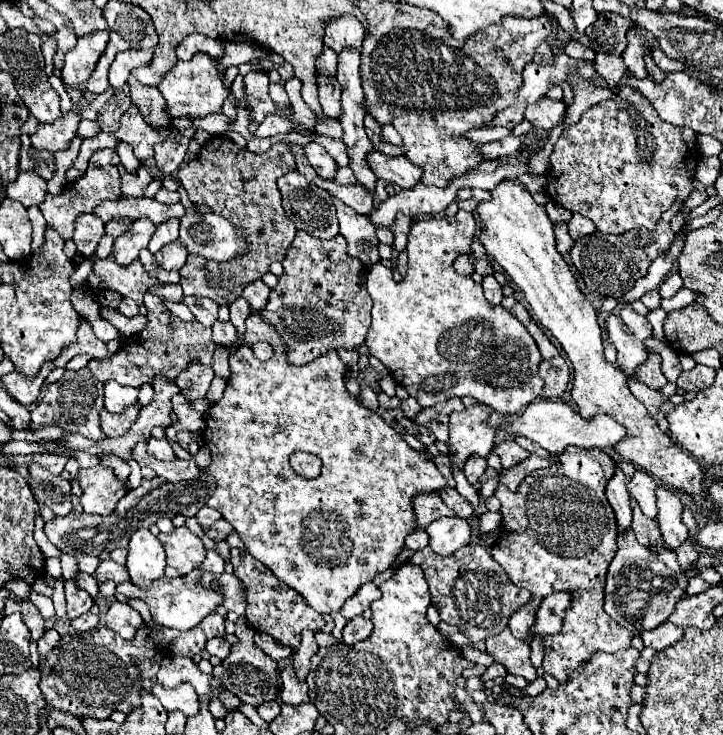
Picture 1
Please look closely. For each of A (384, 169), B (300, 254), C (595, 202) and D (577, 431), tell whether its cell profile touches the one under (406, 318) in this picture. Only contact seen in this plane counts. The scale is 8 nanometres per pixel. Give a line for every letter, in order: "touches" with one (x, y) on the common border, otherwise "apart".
A: apart
B: touches (372, 303)
C: apart
D: touches (517, 412)

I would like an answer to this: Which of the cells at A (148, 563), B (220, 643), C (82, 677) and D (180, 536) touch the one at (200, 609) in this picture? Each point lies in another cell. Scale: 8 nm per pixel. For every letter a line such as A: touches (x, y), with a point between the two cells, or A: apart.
A: touches (148, 587)
B: apart
C: touches (180, 629)
D: touches (197, 566)

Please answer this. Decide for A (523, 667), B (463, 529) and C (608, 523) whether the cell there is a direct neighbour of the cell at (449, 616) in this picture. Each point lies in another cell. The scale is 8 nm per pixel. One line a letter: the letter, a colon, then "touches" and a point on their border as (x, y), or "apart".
A: touches (495, 634)
B: touches (449, 554)
C: touches (512, 582)

